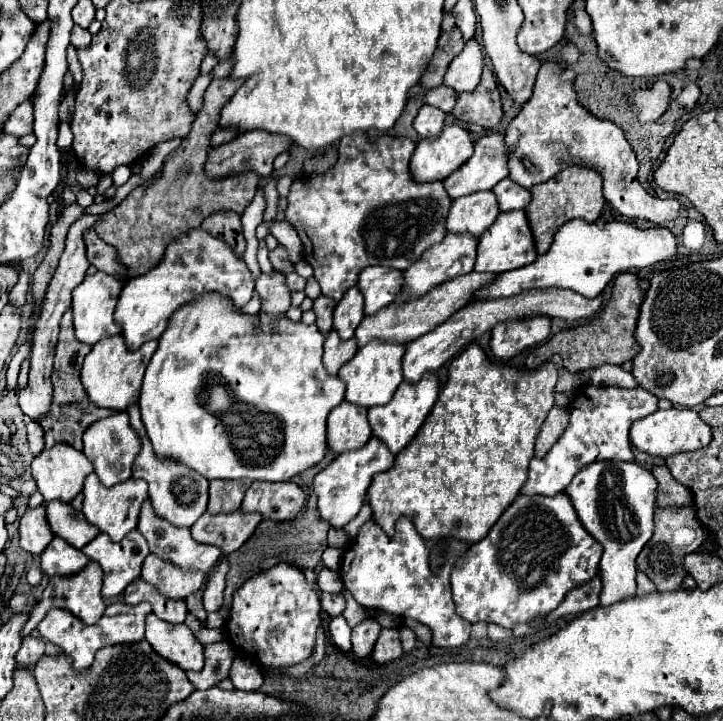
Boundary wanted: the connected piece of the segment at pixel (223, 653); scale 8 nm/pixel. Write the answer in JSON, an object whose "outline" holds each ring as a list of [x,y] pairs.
{"outline":[[[222,641],[222,643],[206,645],[204,647],[204,657],[206,657],[206,663],[204,663],[202,671],[198,671],[198,673],[188,671],[186,673],[190,683],[200,691],[206,691],[206,689],[214,687],[222,679],[228,677],[228,671],[230,671],[232,659],[234,659],[234,651],[232,651],[230,643]]]}

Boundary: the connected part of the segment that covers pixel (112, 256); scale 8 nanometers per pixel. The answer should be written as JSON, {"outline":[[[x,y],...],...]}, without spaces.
{"outline":[[[94,229],[86,231],[84,235],[84,245],[86,245],[86,257],[88,261],[98,269],[98,271],[104,271],[104,273],[110,273],[110,275],[122,275],[124,279],[128,279],[126,275],[126,269],[116,261],[116,249],[110,247],[108,243],[104,243]]]}

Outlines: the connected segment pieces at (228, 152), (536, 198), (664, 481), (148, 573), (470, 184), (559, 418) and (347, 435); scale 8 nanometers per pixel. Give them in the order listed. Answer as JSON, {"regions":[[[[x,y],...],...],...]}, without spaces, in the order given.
{"regions":[[[[248,131],[246,135],[240,135],[234,141],[210,151],[210,157],[206,161],[206,175],[220,179],[242,171],[256,171],[260,177],[268,177],[272,173],[272,161],[286,149],[286,139],[282,139],[282,135],[268,135],[268,131]]],[[[566,167],[562,173],[552,177],[550,181],[542,185],[534,185],[532,189],[532,201],[526,207],[528,221],[536,239],[536,251],[538,255],[546,253],[550,249],[550,243],[554,241],[554,233],[560,229],[560,225],[572,221],[572,219],[584,219],[588,223],[596,221],[604,209],[604,195],[602,195],[602,177],[590,169],[590,167]]],[[[656,465],[652,469],[652,475],[658,481],[658,489],[656,489],[658,507],[684,507],[692,503],[690,491],[684,485],[680,485],[664,465]]],[[[148,555],[142,565],[142,579],[158,587],[158,591],[166,597],[186,599],[196,593],[204,583],[202,571],[178,571],[172,563],[158,559],[158,555]]],[[[490,133],[474,143],[474,155],[444,179],[444,187],[452,199],[458,199],[476,191],[488,191],[504,177],[508,177],[504,133]]],[[[552,407],[552,411],[548,413],[538,437],[536,437],[536,457],[542,457],[548,453],[548,449],[560,439],[560,435],[564,433],[566,425],[568,425],[568,407]]],[[[342,401],[328,415],[328,447],[338,455],[360,449],[372,437],[366,407],[354,407]]]]}

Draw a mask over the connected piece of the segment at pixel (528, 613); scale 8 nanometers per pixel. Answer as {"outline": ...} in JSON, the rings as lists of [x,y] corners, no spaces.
{"outline":[[[566,493],[556,497],[520,495],[490,533],[454,563],[450,579],[458,615],[468,623],[484,621],[504,629],[546,617],[568,591],[596,577],[600,557],[602,545],[582,527]]]}

